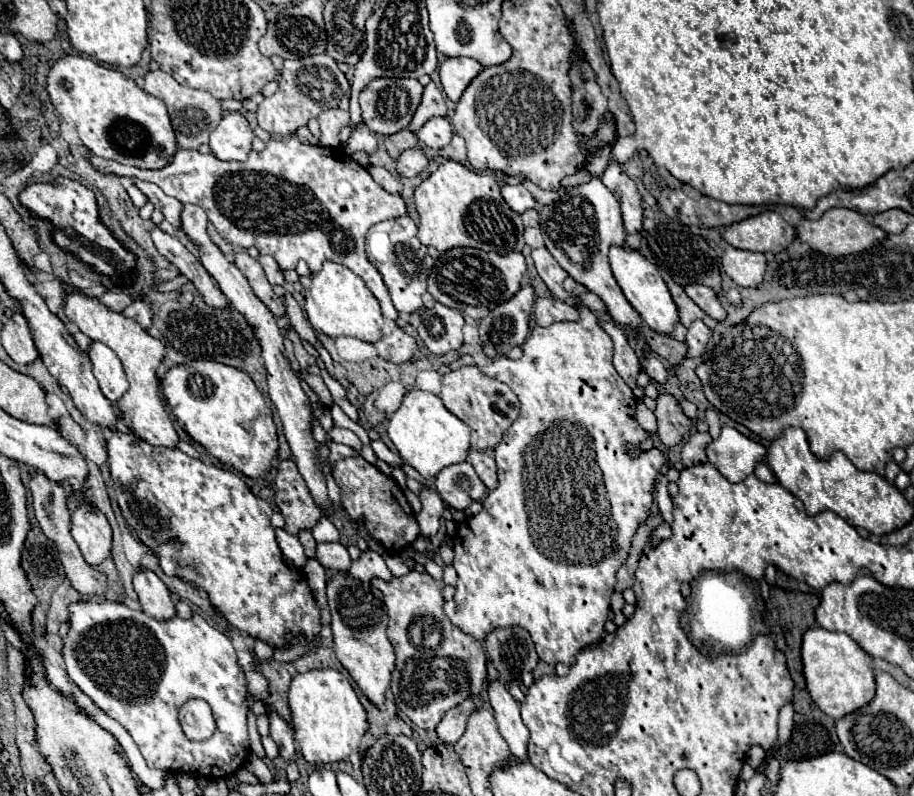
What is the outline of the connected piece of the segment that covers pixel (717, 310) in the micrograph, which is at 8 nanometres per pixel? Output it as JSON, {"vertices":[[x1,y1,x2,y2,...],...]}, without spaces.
{"vertices":[[686,285,684,291,706,315,710,315,716,321,724,319,724,309,718,301,718,295,710,287,706,287,706,285]]}

